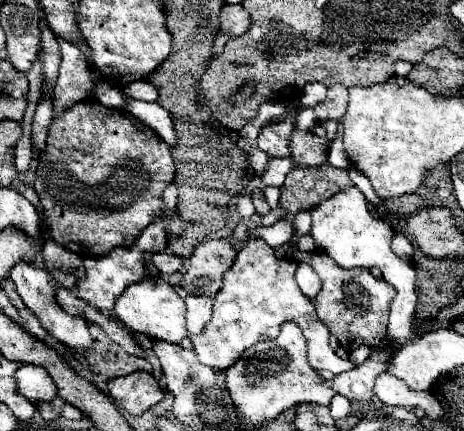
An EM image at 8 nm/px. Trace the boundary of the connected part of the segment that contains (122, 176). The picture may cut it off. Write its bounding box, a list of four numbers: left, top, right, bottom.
[35,100,175,258]

